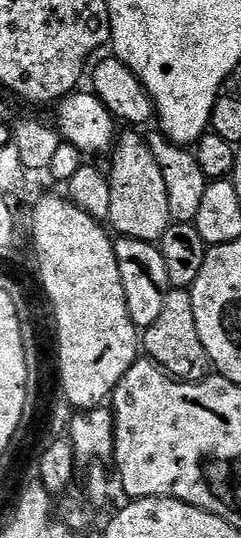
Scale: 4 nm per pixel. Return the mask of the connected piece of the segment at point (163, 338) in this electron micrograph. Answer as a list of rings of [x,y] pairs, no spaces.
[[[170,289],[165,295],[163,312],[155,324],[144,327],[143,350],[150,359],[156,362],[166,374],[180,382],[201,382],[210,377],[211,363],[203,340],[199,340],[199,328],[195,328],[195,308],[191,304],[189,290]]]

